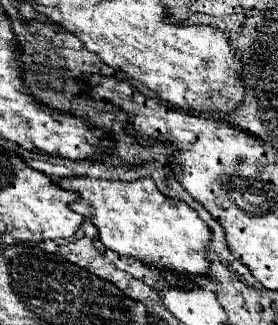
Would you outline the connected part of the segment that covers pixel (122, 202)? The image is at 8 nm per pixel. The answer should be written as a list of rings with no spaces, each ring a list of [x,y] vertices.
[[[68,176],[56,180],[58,186],[68,188],[78,192],[78,200],[70,204],[70,208],[78,214],[82,214],[86,220],[90,220],[98,228],[98,238],[100,242],[122,254],[122,256],[132,256],[148,266],[154,266],[158,272],[168,270],[174,272],[180,280],[188,282],[188,288],[196,288],[198,282],[208,274],[208,260],[206,260],[206,246],[208,238],[212,236],[208,226],[198,218],[196,212],[190,210],[188,204],[164,196],[152,182],[152,178],[138,178],[132,182],[120,182],[120,180],[100,180],[100,178],[90,178],[90,176]]]

